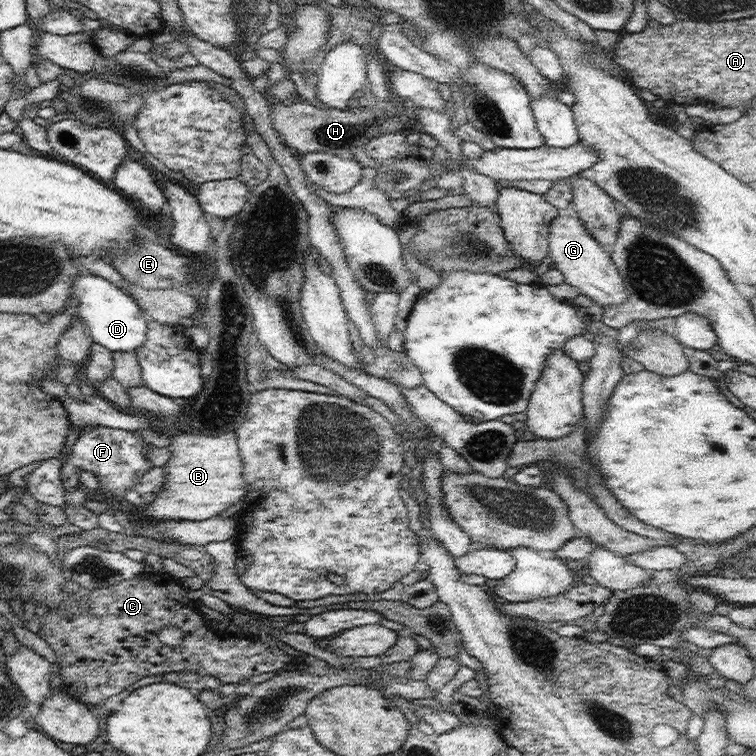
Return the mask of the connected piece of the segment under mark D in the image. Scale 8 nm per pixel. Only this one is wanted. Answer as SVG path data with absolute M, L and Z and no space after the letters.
M78 276L72 288L71 299L77 298L76 315L85 322L92 341L110 352L131 352L145 341L148 318L130 295L100 276Z

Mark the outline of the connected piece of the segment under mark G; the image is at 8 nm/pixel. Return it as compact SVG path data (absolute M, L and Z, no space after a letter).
M558 216L556 220L552 220L548 233L549 257L552 265L562 272L564 283L578 289L581 295L588 296L602 308L617 307L628 300L628 293L624 289L624 283L610 252L598 244L592 234L584 228L580 218Z

